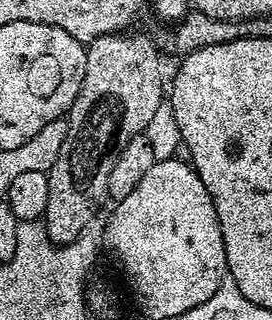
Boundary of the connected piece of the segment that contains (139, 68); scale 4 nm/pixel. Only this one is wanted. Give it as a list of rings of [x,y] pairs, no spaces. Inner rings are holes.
[[[113,32],[110,36],[101,36],[86,45],[84,82],[65,117],[64,146],[60,146],[60,155],[48,173],[48,210],[44,217],[44,227],[53,244],[70,244],[85,233],[82,231],[93,222],[98,207],[107,203],[108,174],[120,152],[134,136],[145,133],[156,106],[164,101],[162,60],[158,57],[157,46],[146,36],[130,35]]]

